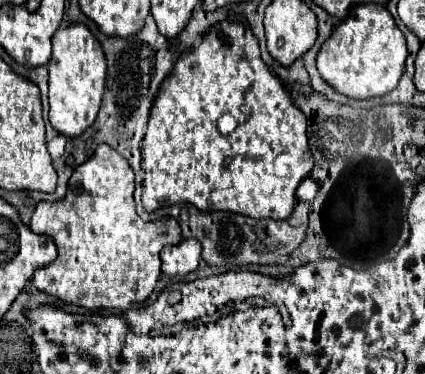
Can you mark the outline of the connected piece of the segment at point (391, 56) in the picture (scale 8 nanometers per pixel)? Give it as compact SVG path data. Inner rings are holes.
M364 4L356 6L348 18L336 26L332 38L324 42L316 60L320 76L336 92L348 98L366 100L382 96L398 86L406 54L404 34L398 30L390 12L382 4Z

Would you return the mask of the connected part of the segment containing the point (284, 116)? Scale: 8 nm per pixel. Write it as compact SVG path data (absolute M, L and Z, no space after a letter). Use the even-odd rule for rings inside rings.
M222 20L218 22L214 28L210 28L210 32L202 38L200 46L192 52L186 52L180 56L180 60L176 62L172 74L162 82L156 102L152 104L150 110L150 120L148 120L148 128L146 128L146 136L142 140L142 170L144 170L144 194L142 194L142 204L146 208L146 212L154 212L158 210L160 202L170 202L170 204L182 204L188 202L192 206L196 206L202 212L212 212L212 210L224 210L224 212L234 212L234 214L242 214L242 216L250 216L254 220L262 220L262 218L274 218L274 220L284 220L292 214L294 206L296 206L296 188L298 184L310 174L314 166L314 158L310 154L308 148L308 136L306 136L306 116L294 106L288 90L284 88L284 84L280 82L278 76L274 76L268 66L262 62L260 58L260 48L258 48L258 38L252 34L252 30L242 24L242 22L232 22L232 20ZM222 114L232 114L238 122L236 130L230 134L222 134L216 126L218 118Z

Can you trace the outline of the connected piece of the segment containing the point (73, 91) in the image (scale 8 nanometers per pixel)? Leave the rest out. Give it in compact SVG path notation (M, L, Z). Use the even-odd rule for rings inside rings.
M70 24L66 28L60 28L52 38L52 60L48 62L48 70L48 120L58 134L76 138L92 126L100 110L106 80L106 58L102 46L84 24Z

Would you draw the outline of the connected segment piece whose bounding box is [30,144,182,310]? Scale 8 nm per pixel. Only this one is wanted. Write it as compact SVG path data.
M100 144L92 154L92 158L88 158L82 166L74 170L68 184L66 198L58 202L40 202L34 210L30 228L36 234L50 236L58 248L58 258L50 266L38 268L34 272L32 278L34 286L40 292L52 294L66 304L84 306L88 310L96 310L96 308L126 310L130 304L144 302L152 294L160 278L160 264L162 264L160 250L166 244L180 244L182 230L178 220L174 218L144 222L136 214L136 204L132 194L134 194L132 168L116 150L112 150L108 144Z

